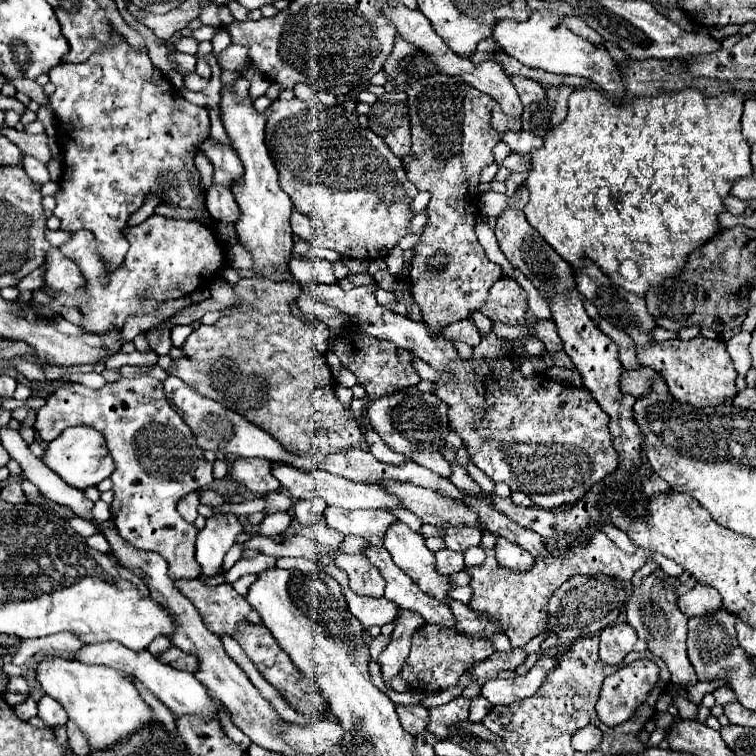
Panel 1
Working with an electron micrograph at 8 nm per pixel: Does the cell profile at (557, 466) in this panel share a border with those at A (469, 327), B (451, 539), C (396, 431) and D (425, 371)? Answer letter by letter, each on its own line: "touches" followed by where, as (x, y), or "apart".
A: touches (479, 342)
B: apart
C: touches (446, 409)
D: touches (428, 364)

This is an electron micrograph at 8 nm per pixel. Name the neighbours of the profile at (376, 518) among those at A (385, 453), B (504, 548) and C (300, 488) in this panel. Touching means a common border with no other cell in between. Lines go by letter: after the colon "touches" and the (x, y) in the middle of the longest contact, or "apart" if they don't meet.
A: apart
B: apart
C: touches (357, 508)

